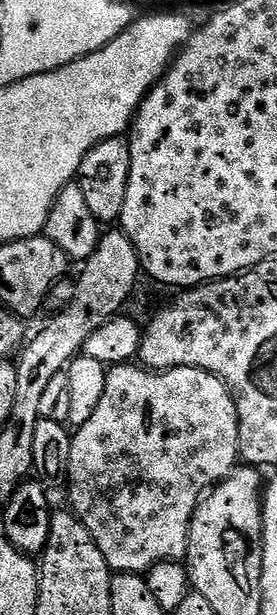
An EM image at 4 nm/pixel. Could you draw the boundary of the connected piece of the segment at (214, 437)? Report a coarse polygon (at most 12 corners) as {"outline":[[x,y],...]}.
{"outline":[[113,366],[70,509],[112,571],[187,555],[240,461],[221,378]]}

